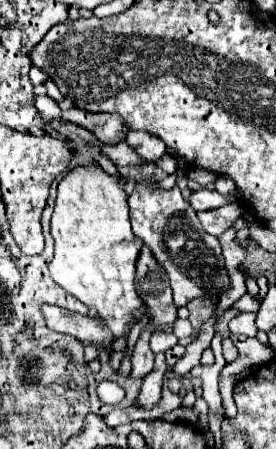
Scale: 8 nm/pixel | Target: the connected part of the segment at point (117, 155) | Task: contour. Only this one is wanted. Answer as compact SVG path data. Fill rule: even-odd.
M123 140L119 142L117 146L105 146L101 144L101 150L119 166L119 168L125 168L125 166L131 166L131 164L143 164L143 160L133 152L133 148Z

